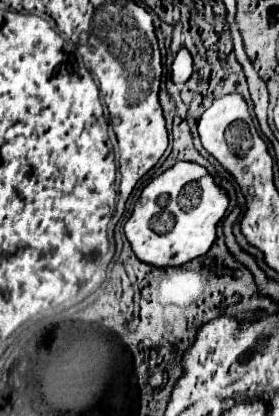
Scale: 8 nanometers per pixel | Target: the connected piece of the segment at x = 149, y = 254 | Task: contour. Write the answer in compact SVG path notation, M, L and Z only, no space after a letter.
M177 161L143 189L131 219L125 223L125 235L141 261L157 267L183 265L211 249L217 239L217 225L225 217L227 207L227 189L217 185L205 167L199 163Z

